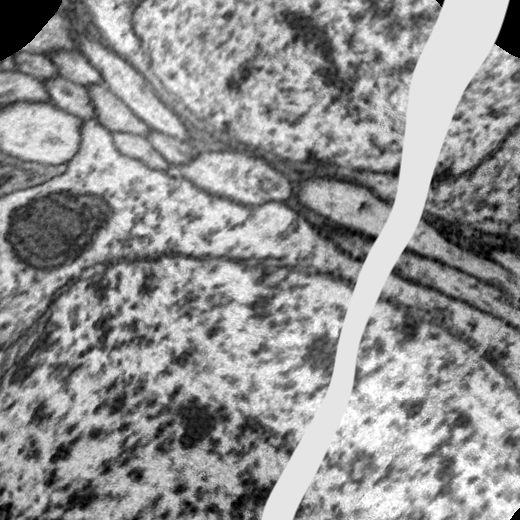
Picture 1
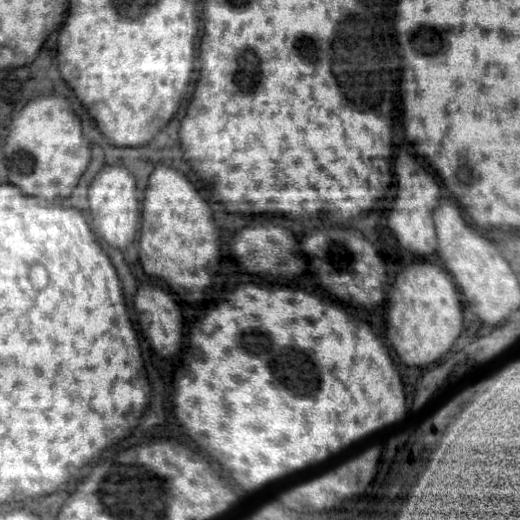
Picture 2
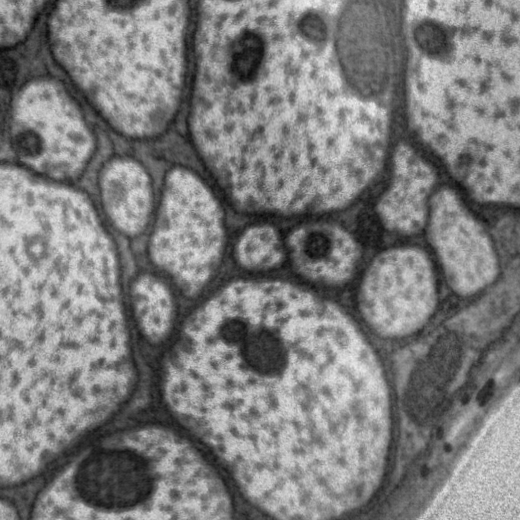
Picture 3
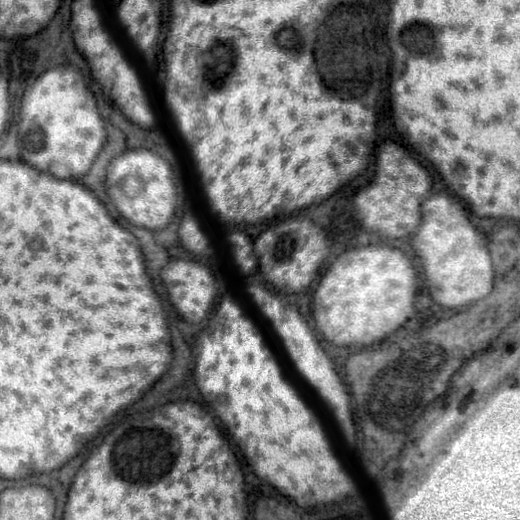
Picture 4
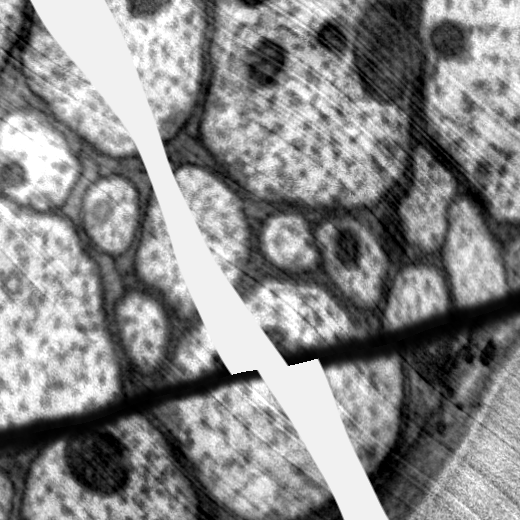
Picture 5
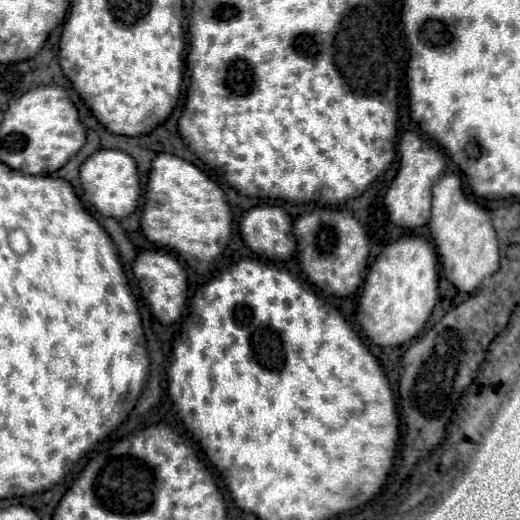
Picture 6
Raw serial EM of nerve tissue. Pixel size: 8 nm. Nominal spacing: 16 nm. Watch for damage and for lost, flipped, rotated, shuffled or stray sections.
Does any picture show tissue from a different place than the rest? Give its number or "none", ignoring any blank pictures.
1

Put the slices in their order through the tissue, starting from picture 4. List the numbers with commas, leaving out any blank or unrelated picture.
4, 5, 3, 2, 6

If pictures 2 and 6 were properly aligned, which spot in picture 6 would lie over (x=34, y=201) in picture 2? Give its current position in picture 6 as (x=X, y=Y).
(x=19, y=174)

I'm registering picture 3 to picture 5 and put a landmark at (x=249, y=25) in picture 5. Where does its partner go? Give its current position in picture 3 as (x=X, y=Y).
(x=231, y=17)

